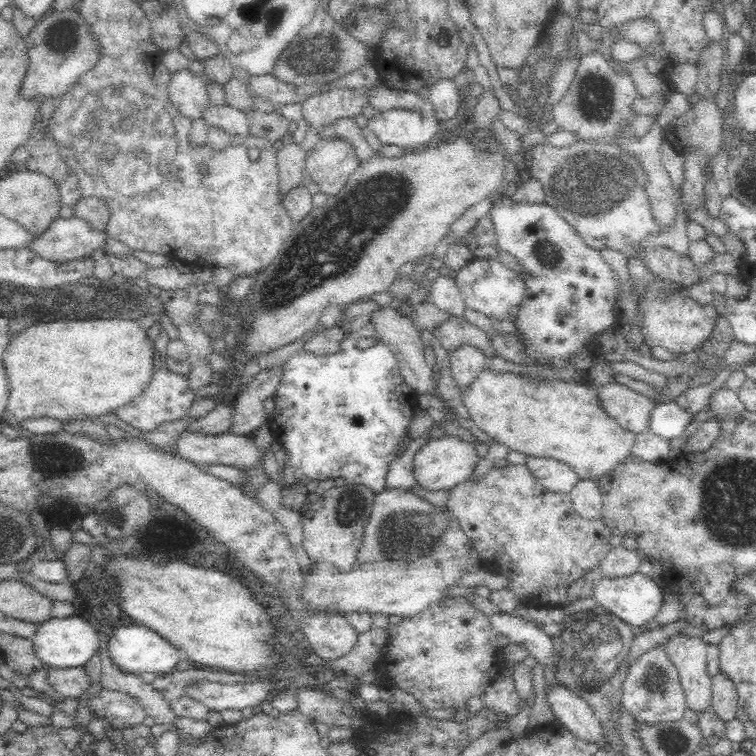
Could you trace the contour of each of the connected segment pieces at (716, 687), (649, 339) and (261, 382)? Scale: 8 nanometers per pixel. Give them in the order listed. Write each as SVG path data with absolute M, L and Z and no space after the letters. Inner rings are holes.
M716 674L711 679L711 689L711 708L716 712L717 717L726 722L734 720L738 710L738 691L734 683L726 678L726 675Z
M688 294L670 295L665 301L650 297L646 304L640 304L641 324L638 329L644 336L645 344L650 347L663 346L671 353L687 353L696 350L706 342L719 319L718 312L712 305L701 305Z
M276 364L272 368L260 371L260 374L236 396L228 432L232 434L249 434L260 428L269 420L270 414L264 410L264 402L271 398L282 376L281 367Z

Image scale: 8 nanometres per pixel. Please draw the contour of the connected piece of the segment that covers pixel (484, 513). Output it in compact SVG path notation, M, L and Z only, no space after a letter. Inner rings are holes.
M507 464L502 468L492 467L490 471L481 479L477 481L465 481L457 486L454 486L450 490L450 500L448 500L448 508L446 509L449 515L454 516L461 527L461 530L465 536L470 540L470 545L473 546L474 551L478 552L480 556L480 568L490 572L492 574L501 574L506 576L510 580L508 589L515 594L519 599L527 600L534 607L557 607L560 603L564 603L567 600L567 590L570 585L581 579L586 573L593 570L594 567L600 567L606 554L612 548L610 545L610 538L614 536L612 531L604 525L601 518L594 518L594 520L588 520L584 516L578 515L574 511L574 504L572 498L568 493L550 492L546 490L540 482L536 481L536 478L531 474L526 464Z

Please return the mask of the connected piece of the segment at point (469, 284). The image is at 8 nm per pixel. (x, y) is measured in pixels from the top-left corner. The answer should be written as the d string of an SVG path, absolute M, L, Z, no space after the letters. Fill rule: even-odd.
M473 258L453 275L466 308L472 308L500 321L512 321L525 292L524 280L516 271L506 268L496 258Z

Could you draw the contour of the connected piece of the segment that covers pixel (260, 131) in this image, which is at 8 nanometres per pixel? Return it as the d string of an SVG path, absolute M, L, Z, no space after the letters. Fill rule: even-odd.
M279 106L270 113L261 112L257 107L248 108L245 112L249 123L248 137L261 137L274 143L282 140L289 128L289 122L280 113Z

